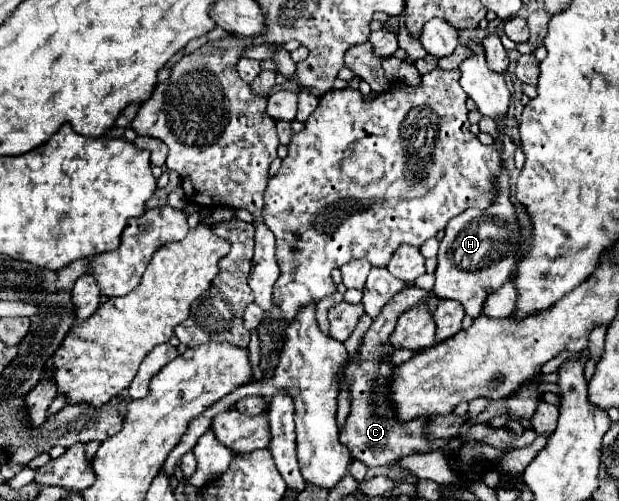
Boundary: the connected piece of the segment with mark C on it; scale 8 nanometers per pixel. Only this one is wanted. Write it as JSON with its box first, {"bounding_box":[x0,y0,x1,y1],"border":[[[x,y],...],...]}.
{"bounding_box":[340,286,430,468],"border":[[[406,286],[402,292],[398,292],[382,308],[380,316],[372,322],[370,330],[366,332],[366,336],[362,340],[358,358],[350,360],[344,374],[340,376],[340,384],[346,382],[350,386],[350,394],[352,394],[352,412],[346,420],[346,428],[340,430],[340,442],[352,452],[352,456],[356,460],[364,462],[368,468],[386,466],[408,454],[426,452],[430,446],[430,442],[426,440],[426,436],[422,432],[428,420],[424,418],[424,420],[398,422],[394,418],[392,406],[386,402],[388,390],[390,390],[388,380],[390,380],[392,370],[396,370],[396,366],[390,364],[390,354],[394,352],[394,348],[388,342],[388,338],[394,330],[394,324],[396,324],[396,316],[400,316],[408,308],[414,308],[420,301],[427,301],[428,298],[430,298],[430,292],[422,290],[418,286]]]}

